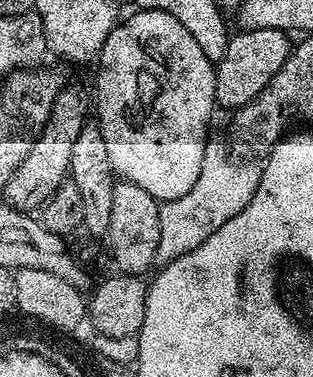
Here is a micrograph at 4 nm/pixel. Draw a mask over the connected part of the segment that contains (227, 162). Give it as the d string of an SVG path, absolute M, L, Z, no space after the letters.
M209 139L202 160L202 174L198 174L198 182L194 182L190 194L182 194L182 198L161 203L157 261L176 260L194 250L206 242L206 238L210 238L218 226L230 222L230 218L246 210L250 198L254 198L260 185L260 170L259 163L247 164L244 160L235 160L222 141Z

